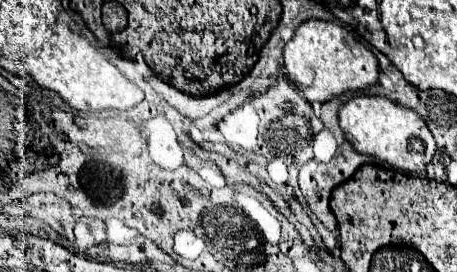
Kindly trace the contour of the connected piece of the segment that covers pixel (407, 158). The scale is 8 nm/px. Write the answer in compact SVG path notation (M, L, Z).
M357 95L339 109L339 125L355 151L377 157L407 175L419 175L433 161L435 139L425 121L411 109L387 97Z

